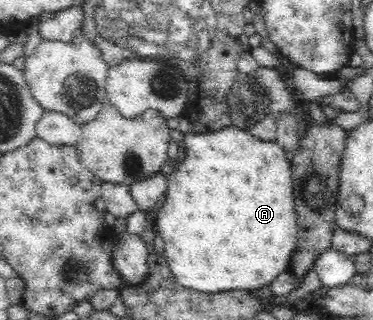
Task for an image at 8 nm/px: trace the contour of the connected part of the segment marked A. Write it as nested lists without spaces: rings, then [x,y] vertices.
[[[233,125],[222,127],[220,130],[211,131],[211,133],[184,133],[183,145],[185,145],[187,155],[185,155],[185,159],[177,165],[179,169],[168,170],[166,192],[164,193],[165,201],[151,218],[152,229],[154,229],[156,235],[161,237],[161,241],[165,244],[163,256],[173,278],[177,281],[177,284],[195,292],[219,294],[225,291],[240,290],[252,294],[264,293],[267,286],[281,273],[288,272],[292,251],[295,251],[298,240],[299,230],[295,196],[293,195],[293,176],[288,152],[276,141],[275,143],[259,141],[259,139],[251,137],[249,132],[243,130],[239,131],[239,129]]]

